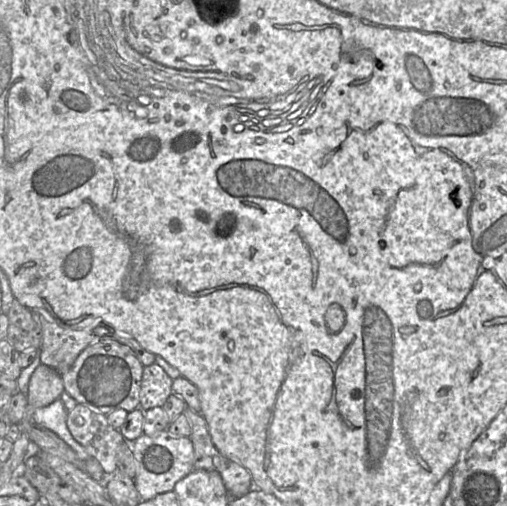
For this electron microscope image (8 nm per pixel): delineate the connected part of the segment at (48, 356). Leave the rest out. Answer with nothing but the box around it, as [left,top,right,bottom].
[31,311,156,374]

